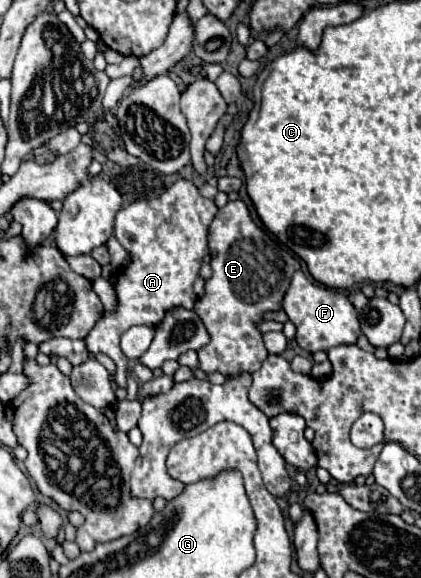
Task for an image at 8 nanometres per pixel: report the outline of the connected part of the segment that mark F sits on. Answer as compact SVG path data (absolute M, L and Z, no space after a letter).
M301 270L293 274L291 286L287 288L281 306L297 328L297 334L295 334L297 344L311 354L317 350L329 352L333 346L339 346L339 344L355 344L361 334L357 312L353 304L347 300L347 296L343 292L333 292L325 286L313 284Z

